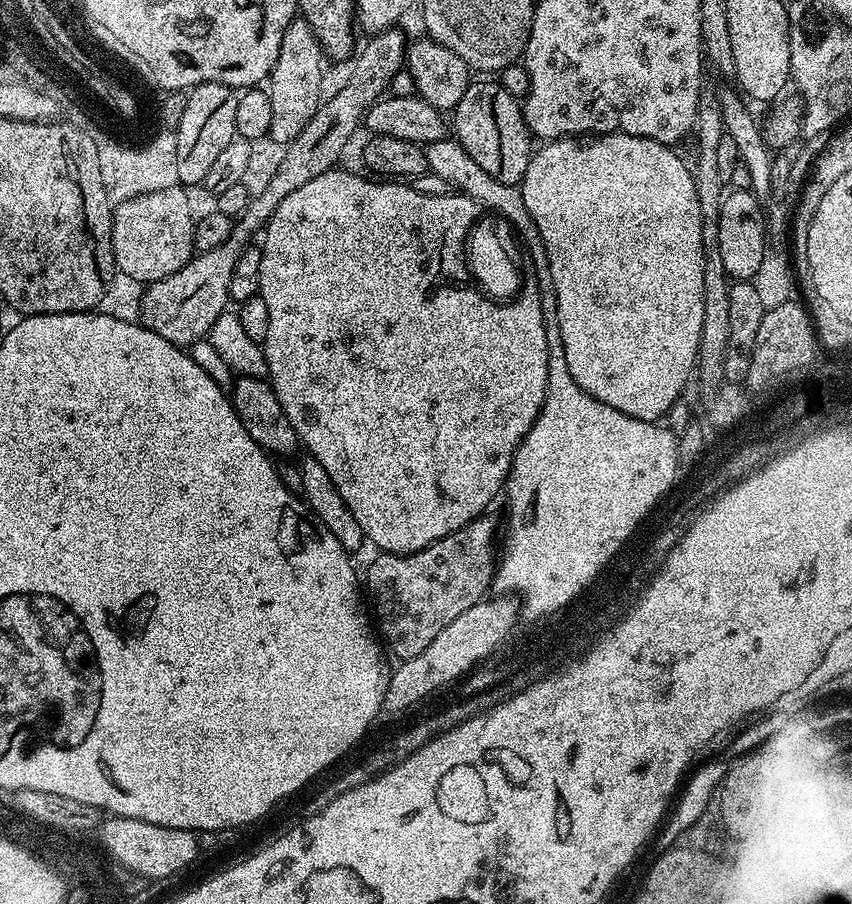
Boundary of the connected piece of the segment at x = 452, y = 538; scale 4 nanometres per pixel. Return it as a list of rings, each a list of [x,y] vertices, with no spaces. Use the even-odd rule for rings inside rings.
[[[488,514],[478,516],[466,526],[454,530],[454,534],[446,534],[446,538],[435,540],[433,544],[417,552],[405,556],[380,552],[369,562],[366,596],[374,613],[375,627],[387,651],[391,655],[393,652],[397,661],[409,660],[414,658],[414,654],[422,654],[422,650],[426,650],[426,646],[430,646],[435,636],[441,630],[446,630],[446,626],[450,626],[450,622],[454,622],[458,614],[470,610],[470,606],[485,599],[487,592],[484,591],[493,585],[498,563],[497,549],[492,549],[492,543],[495,540],[497,543],[498,540],[498,528],[496,532],[496,524],[490,517]]]

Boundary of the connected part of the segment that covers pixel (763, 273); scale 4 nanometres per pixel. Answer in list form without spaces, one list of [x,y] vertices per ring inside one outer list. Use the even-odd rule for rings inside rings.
[[[804,142],[791,156],[780,152],[773,157],[771,190],[765,207],[765,248],[762,263],[752,279],[758,298],[766,310],[774,306],[782,306],[782,302],[787,300],[796,300],[798,296],[796,294],[796,276],[788,250],[788,244],[790,248],[790,225],[794,214],[793,205],[797,203],[798,198],[793,196],[790,188],[792,188],[792,168],[794,168],[796,160],[806,158],[806,152],[816,152],[815,147]]]

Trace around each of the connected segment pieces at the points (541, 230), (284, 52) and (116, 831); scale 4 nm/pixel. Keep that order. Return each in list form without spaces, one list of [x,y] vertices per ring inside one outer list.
[[[592,134],[587,138],[561,138],[549,140],[532,153],[530,166],[519,182],[522,202],[544,243],[550,283],[556,295],[556,317],[566,354],[570,378],[586,390],[601,406],[622,416],[639,420],[659,421],[668,415],[670,406],[682,396],[688,379],[693,379],[698,368],[702,322],[704,321],[702,210],[699,208],[698,190],[695,189],[693,169],[669,145],[659,144],[641,136],[623,134]]]
[[[303,18],[292,20],[290,26],[286,26],[286,34],[282,34],[282,46],[278,46],[278,62],[274,62],[272,74],[266,81],[266,91],[270,98],[271,107],[268,136],[271,139],[276,139],[280,143],[280,146],[287,146],[293,140],[296,140],[298,134],[302,134],[306,122],[310,122],[310,118],[314,118],[314,114],[319,110],[322,103],[320,90],[322,88],[322,76],[325,64],[326,57],[324,50],[320,46],[318,38],[310,26],[310,22],[306,22]]]
[[[109,815],[103,827],[102,840],[105,853],[113,856],[124,868],[145,876],[145,881],[164,880],[167,876],[176,876],[183,868],[188,868],[198,857],[197,833],[186,828],[158,826],[142,822],[138,818]]]

